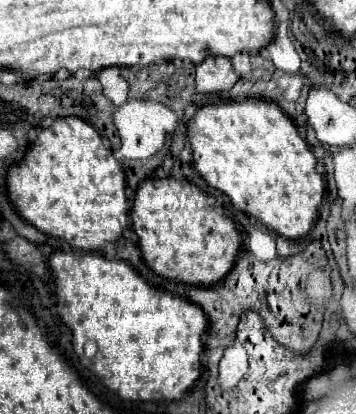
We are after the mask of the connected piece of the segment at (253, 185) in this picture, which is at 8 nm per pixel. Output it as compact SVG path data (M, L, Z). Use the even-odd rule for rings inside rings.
M246 98L204 104L196 108L196 112L184 122L184 126L192 148L192 168L210 186L222 190L240 212L258 218L264 226L290 240L296 240L310 232L318 214L318 206L324 198L326 182L314 168L308 144L298 134L294 122L282 112L282 108L274 100Z

